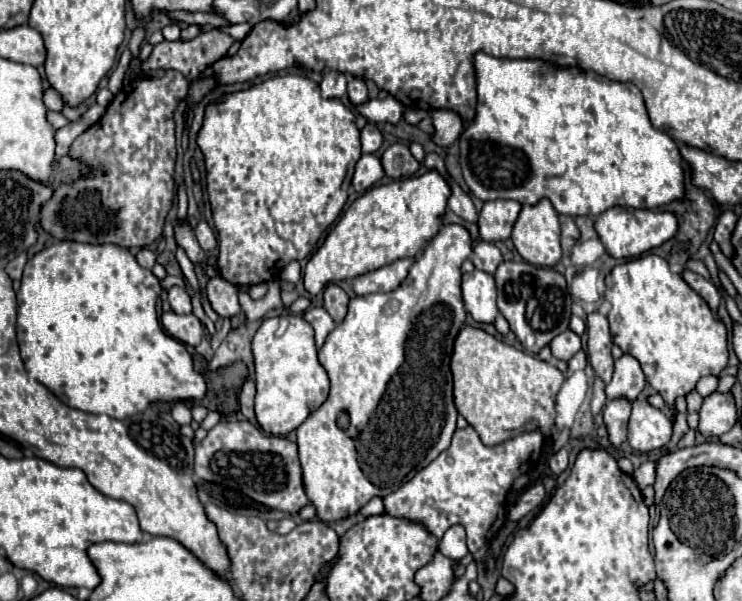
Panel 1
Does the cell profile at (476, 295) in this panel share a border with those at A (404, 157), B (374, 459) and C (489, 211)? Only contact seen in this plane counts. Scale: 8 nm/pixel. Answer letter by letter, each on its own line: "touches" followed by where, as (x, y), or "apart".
A: apart
B: touches (461, 295)
C: apart

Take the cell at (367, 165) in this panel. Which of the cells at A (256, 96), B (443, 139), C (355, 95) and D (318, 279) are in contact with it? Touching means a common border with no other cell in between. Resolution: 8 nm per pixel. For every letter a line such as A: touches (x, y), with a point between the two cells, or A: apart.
A: touches (353, 171)
B: apart
C: apart
D: touches (369, 188)

